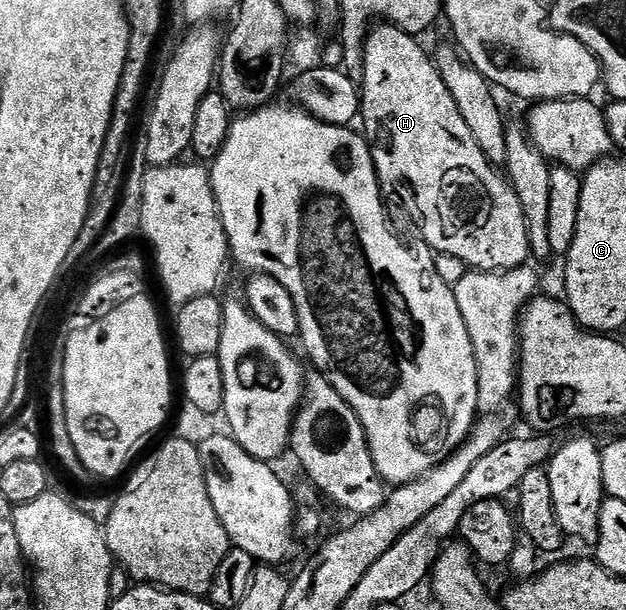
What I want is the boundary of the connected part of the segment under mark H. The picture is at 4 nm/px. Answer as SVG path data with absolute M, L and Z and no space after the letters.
M387 22L374 26L365 36L365 79L359 85L359 119L365 122L363 134L369 142L377 178L401 194L421 226L424 246L436 254L459 257L466 268L481 272L509 271L528 264L531 256L527 223L513 184L479 149L479 141L471 137L463 113L459 113L443 77L439 77L436 62L417 43L420 42L414 36Z

